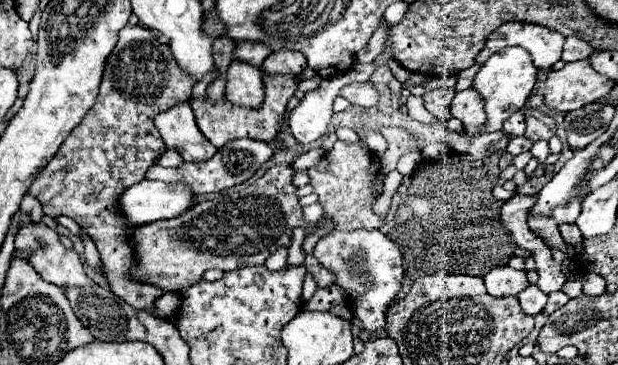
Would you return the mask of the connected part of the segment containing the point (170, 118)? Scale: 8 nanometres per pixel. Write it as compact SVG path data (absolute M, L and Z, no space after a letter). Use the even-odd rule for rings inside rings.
M177 102L167 110L155 114L155 126L169 150L181 154L187 162L203 162L213 158L217 148L207 142L195 122L191 102Z

